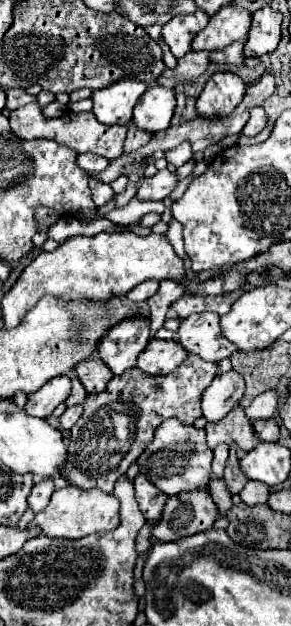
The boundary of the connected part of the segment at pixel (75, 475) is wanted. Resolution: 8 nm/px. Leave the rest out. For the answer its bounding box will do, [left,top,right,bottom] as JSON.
[67,353,217,493]

